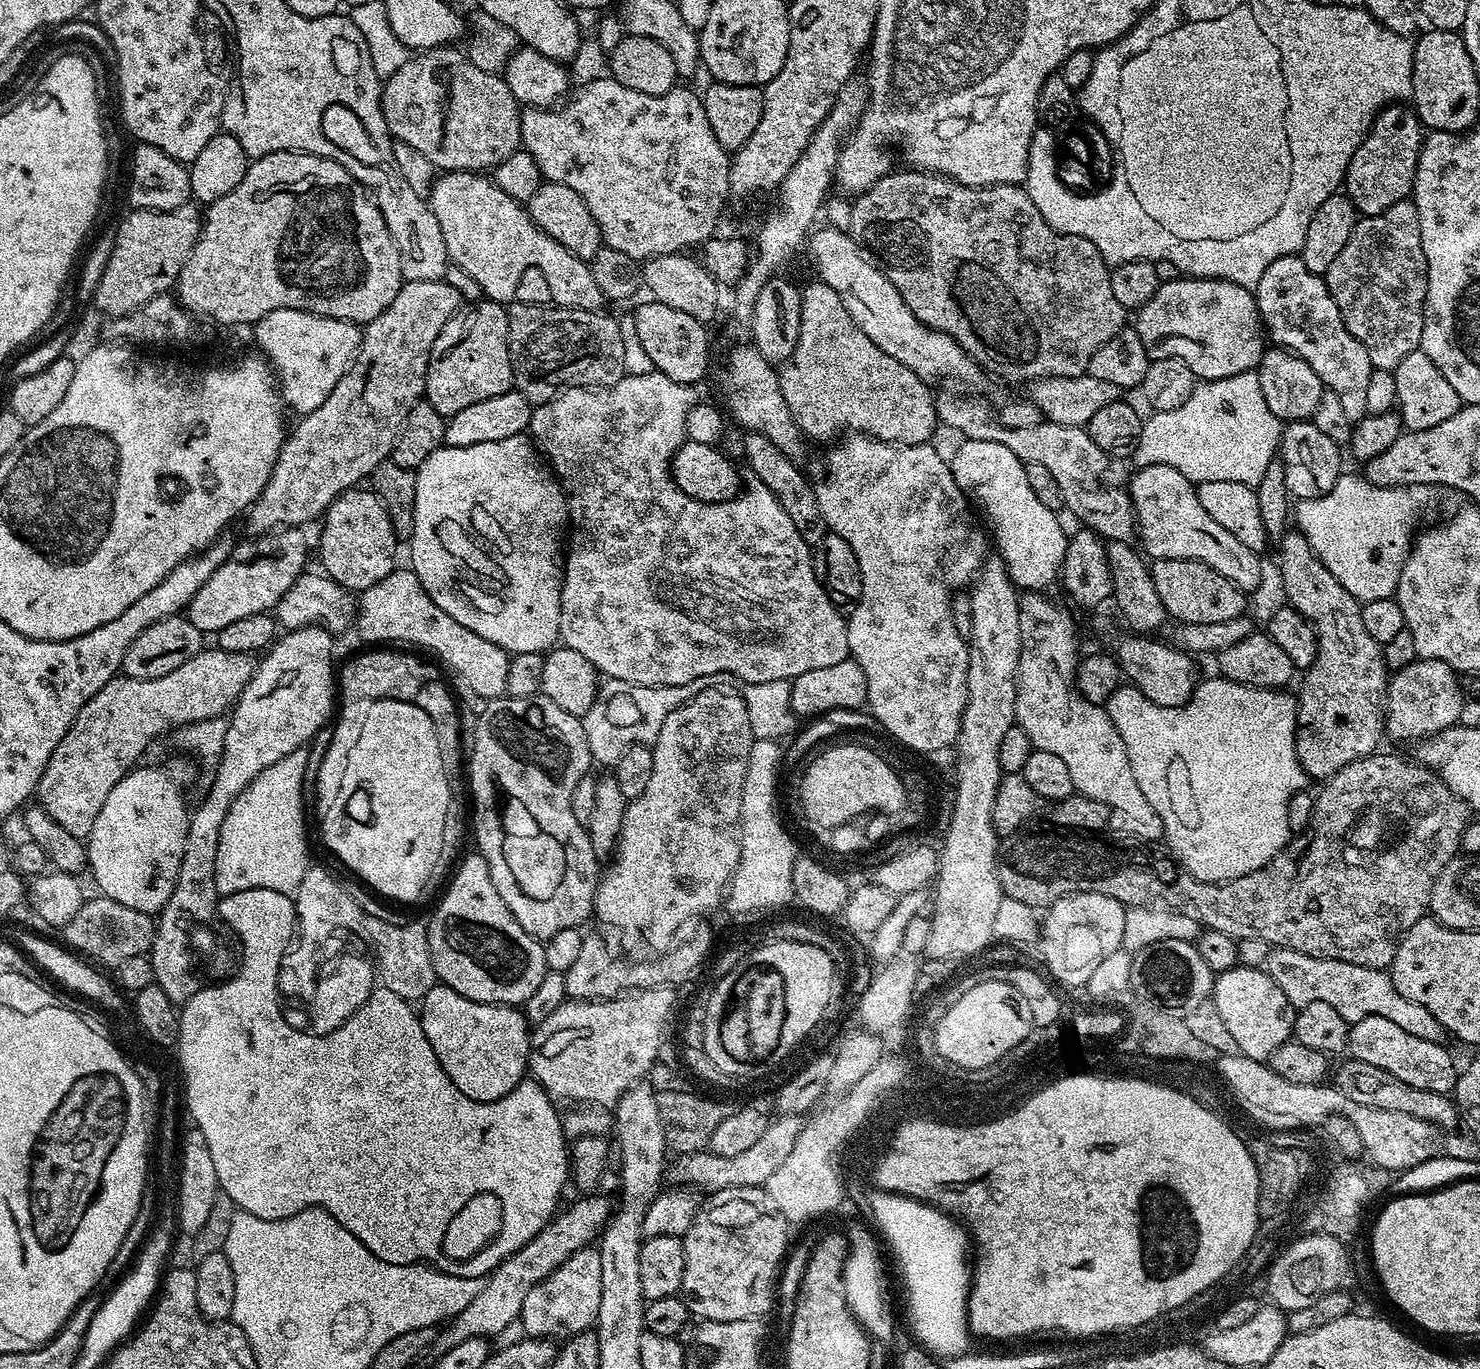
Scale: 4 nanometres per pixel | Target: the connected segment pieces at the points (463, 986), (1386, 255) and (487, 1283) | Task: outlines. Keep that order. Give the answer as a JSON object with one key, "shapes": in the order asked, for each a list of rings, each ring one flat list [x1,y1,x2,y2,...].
{"shapes":[[[479,854,466,856,455,865,451,873,452,881,440,905,432,912,432,921,426,924,436,979,474,1002,524,1006,549,972,543,943,518,926,518,918,510,914,510,906,502,902,502,894,498,894,498,886,494,886,494,878,490,878,490,866,486,858]],[[1411,199,1394,202,1390,210,1382,210,1382,214,1360,216,1354,226,1354,234,1350,234,1346,246,1338,253,1338,258,1330,262,1330,270,1323,274,1326,286,1330,290,1330,298,1334,298,1334,306,1338,306,1338,314,1342,314,1342,322,1362,346,1366,346,1366,354,1370,354,1373,368,1394,370,1406,354,1417,351,1422,338,1424,325,1424,303,1426,302,1426,254,1422,254,1422,230,1418,226,1418,210]],[[596,1194,581,1195,584,1196,581,1200,568,1209,565,1207,535,1238,526,1242,526,1246,502,1261,484,1280,482,1294,478,1294,478,1298,474,1298,474,1302,470,1302,466,1310,447,1321,443,1329,445,1332,441,1331,436,1337,435,1347,440,1352,445,1352,458,1346,458,1342,466,1342,470,1338,493,1338,499,1332,506,1331,511,1324,515,1325,520,1319,522,1302,526,1302,526,1294,530,1294,532,1287,554,1274,554,1270,558,1270,558,1266,562,1266,566,1258,570,1258,578,1250,593,1247,599,1241,614,1211,614,1204,604,1196,592,1195]]]}

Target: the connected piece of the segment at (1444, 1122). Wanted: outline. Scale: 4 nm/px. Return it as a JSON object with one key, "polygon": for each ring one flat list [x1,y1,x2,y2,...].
{"polygon":[[1344,1058,1340,1065,1334,1068,1334,1087,1350,1102,1358,1102,1358,1106,1370,1106,1374,1110,1394,1110,1394,1114,1411,1114,1413,1118,1422,1118,1442,1130,1449,1130,1461,1123,1460,1110,1451,1095,1430,1090,1418,1090,1418,1086,1409,1086,1402,1078,1394,1078,1387,1070,1378,1066,1370,1066,1370,1062,1362,1062]]}

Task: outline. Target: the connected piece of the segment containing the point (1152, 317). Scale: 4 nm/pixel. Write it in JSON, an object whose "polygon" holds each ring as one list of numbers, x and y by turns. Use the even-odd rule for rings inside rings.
{"polygon":[[1181,278,1174,282,1160,285,1160,289,1135,313,1134,327,1142,338,1152,360,1178,358,1190,366,1197,378,1221,380,1234,374,1251,372,1266,351,1266,333,1260,321,1260,311,1256,305,1255,295,1249,289,1242,288,1229,280,1202,280,1199,278]]}

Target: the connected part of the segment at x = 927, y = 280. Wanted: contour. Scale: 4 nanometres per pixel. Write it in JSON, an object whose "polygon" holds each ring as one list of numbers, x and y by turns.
{"polygon":[[904,170,908,172,889,171,877,184,859,193,851,201,852,227,850,235,859,242,860,247,879,267,883,268,886,278,894,282,898,294,910,306,914,318,918,318,926,326,939,332,945,332,954,338,968,351,969,356,984,369,985,373,1001,376,1004,380,1028,380,1039,382,1047,376,1074,378,1085,375,1090,358,1094,358,1094,350,1099,350,1105,342,1110,342,1114,334,1125,327,1126,309,1118,298,1114,298,1114,290,1110,287,1112,277,1110,266,1102,258,1098,246,1081,236,1071,236,1056,232,1038,214,1038,206,1030,198,1027,187,1020,184,987,184,985,188,975,188,960,184,948,176,937,176,935,172,923,170]]}

